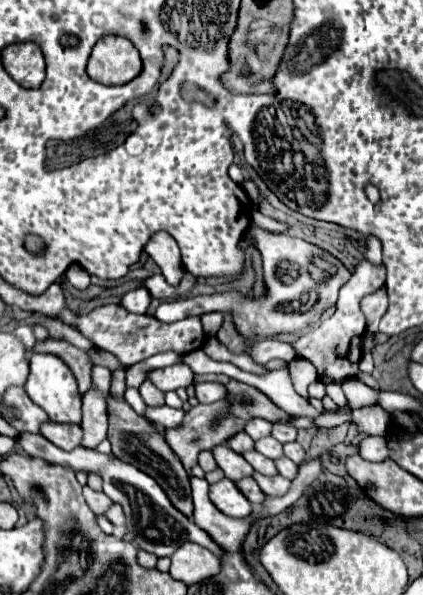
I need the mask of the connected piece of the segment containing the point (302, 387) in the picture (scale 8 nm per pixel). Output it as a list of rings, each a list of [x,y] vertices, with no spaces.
[[[294,358],[288,364],[288,370],[296,370],[296,392],[304,398],[308,398],[308,384],[318,380],[318,372],[314,370],[314,366],[310,366],[310,362],[306,362],[304,358]]]

